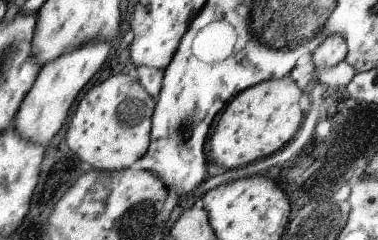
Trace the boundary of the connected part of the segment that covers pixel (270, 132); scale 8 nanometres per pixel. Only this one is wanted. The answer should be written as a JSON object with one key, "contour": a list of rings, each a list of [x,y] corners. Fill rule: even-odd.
{"contour":[[[287,76],[262,81],[241,91],[221,111],[216,129],[209,136],[210,153],[216,165],[228,169],[241,168],[280,151],[302,125],[302,93],[298,84]]]}

